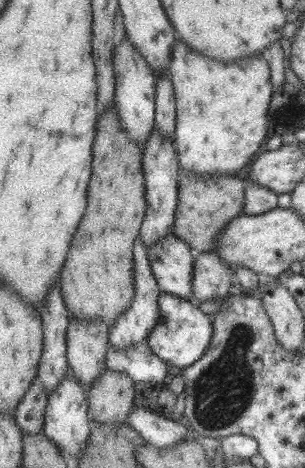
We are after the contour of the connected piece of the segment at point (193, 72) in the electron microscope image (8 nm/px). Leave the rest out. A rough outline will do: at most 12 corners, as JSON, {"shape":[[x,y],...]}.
{"shape":[[177,40],[166,72],[183,172],[234,176],[270,135],[266,60]]}

